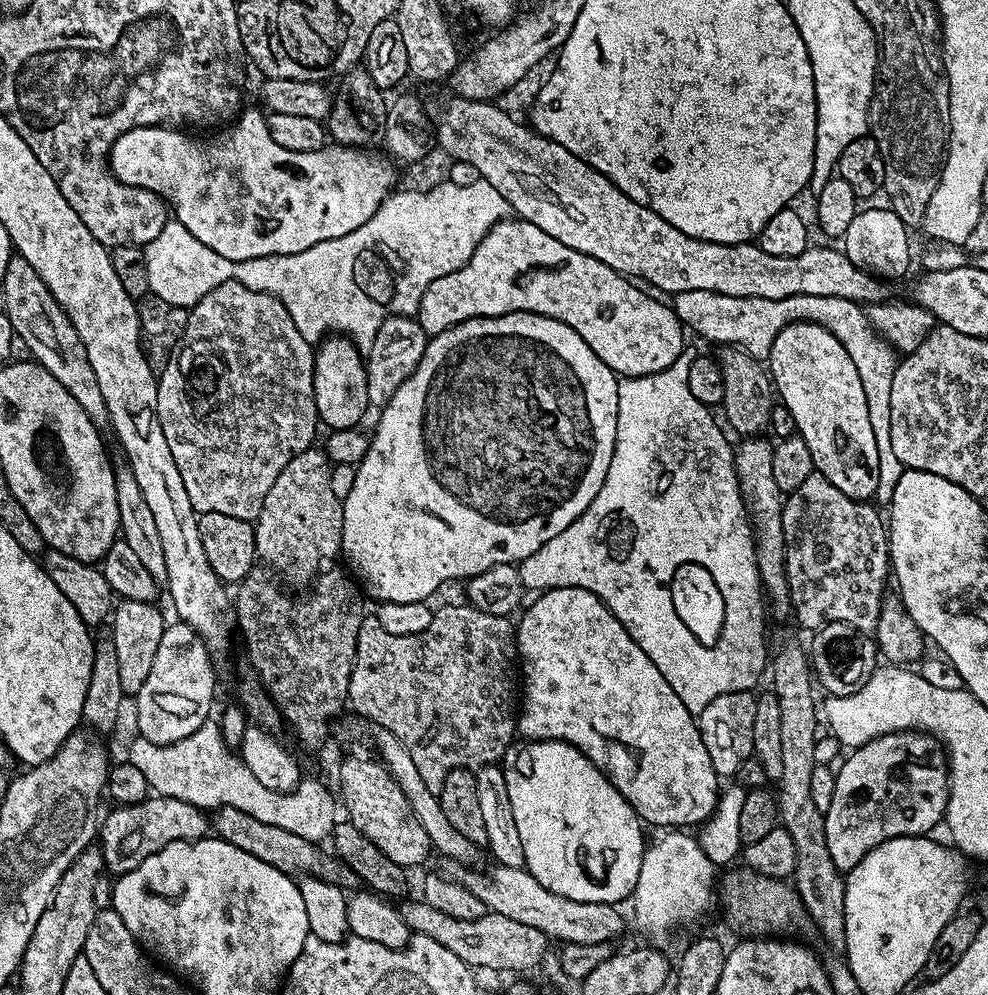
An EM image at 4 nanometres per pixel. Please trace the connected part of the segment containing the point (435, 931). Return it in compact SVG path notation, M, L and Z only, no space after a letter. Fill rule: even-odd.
M416 898L416 900L403 901L403 906L399 907L399 914L407 923L409 931L417 935L428 936L436 942L445 946L446 950L458 954L458 958L462 958L462 962L466 962L469 968L479 970L479 968L489 968L492 972L520 972L516 974L528 974L531 968L536 968L544 960L544 955L548 952L548 944L550 945L550 937L542 930L534 930L534 926L525 926L522 922L514 922L514 918L506 918L506 914L498 914L497 912L485 911L482 918L474 918L473 920L462 920L451 918L442 911L437 910L434 906Z

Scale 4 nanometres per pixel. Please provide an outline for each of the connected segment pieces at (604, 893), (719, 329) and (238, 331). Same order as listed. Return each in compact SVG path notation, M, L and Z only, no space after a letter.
M524 740L513 743L504 756L502 767L506 778L506 791L510 794L510 810L514 810L518 838L522 838L524 867L527 868L528 873L534 878L538 878L538 882L542 882L542 886L546 886L546 890L550 890L554 894L562 894L562 898L572 898L574 902L602 902L603 904L619 905L620 900L627 901L636 890L638 870L642 870L642 858L646 847L643 832L645 829L642 827L640 817L626 802L626 798L622 798L618 789L608 781L606 773L594 762L590 762L590 758L586 758L586 754L582 754L577 748L561 740Z
M686 290L685 292L675 293L671 297L670 307L676 316L682 321L689 329L692 328L704 340L713 340L716 346L735 346L743 348L745 352L757 358L767 357L768 351L774 346L774 338L778 338L778 334L786 326L791 324L799 324L801 322L806 324L817 324L826 330L830 330L830 334L834 334L834 338L838 338L838 342L842 342L842 346L846 346L846 354L850 354L850 359L854 361L854 367L858 370L858 378L862 378L862 390L866 393L866 410L870 413L870 426L874 430L874 442L878 442L878 490L874 497L875 503L880 503L881 506L887 506L892 502L892 495L894 494L894 486L898 486L898 478L902 478L905 466L902 462L898 462L897 455L894 454L894 446L890 442L890 389L894 383L894 370L898 363L898 353L879 332L873 328L872 323L868 321L868 313L859 304L855 304L853 300L846 298L834 298L833 296L791 296L790 298L742 298L741 296L727 296L726 294L714 294L714 290Z
M231 280L225 284L219 284L214 290L205 294L188 313L186 330L174 346L170 362L166 370L159 373L156 382L158 394L158 422L162 426L162 434L166 438L166 446L170 446L170 454L174 454L174 463L178 466L178 474L182 474L182 483L186 486L186 494L190 494L190 502L196 507L197 513L217 512L218 514L230 514L234 518L255 521L262 510L262 502L266 494L270 494L270 486L278 479L278 474L286 470L290 458L302 454L302 450L313 447L318 429L318 417L316 415L316 403L314 402L314 366L316 354L313 345L298 334L298 326L294 326L294 318L290 318L290 310L276 296L271 296L258 290L250 290L245 284Z

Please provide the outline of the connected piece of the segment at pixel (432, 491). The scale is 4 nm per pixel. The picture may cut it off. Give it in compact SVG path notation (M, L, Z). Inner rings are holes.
M507 312L505 316L475 316L461 324L447 328L431 337L422 354L422 362L398 386L394 398L385 408L379 409L380 421L376 424L376 433L370 436L371 444L365 457L355 466L356 477L350 494L343 500L344 532L340 536L342 556L348 559L357 581L363 582L362 588L376 602L418 602L427 601L443 584L451 580L467 582L473 576L490 570L490 566L499 564L519 565L520 561L530 558L534 550L546 546L550 538L562 534L566 526L570 526L594 502L602 482L606 478L606 470L610 466L610 458L616 449L616 427L618 426L618 377L616 373L582 342L582 334L578 334L566 322L558 322L549 316L533 312ZM432 462L452 464L452 498L450 492L444 490L432 472Z

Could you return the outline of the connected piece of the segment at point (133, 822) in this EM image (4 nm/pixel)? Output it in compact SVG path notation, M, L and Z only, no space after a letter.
M152 794L137 804L116 806L113 809L99 825L98 847L105 856L105 869L112 871L113 868L117 877L134 871L139 864L146 862L146 858L150 858L150 854L158 854L158 850L170 842L202 840L210 832L210 820L205 809L195 808L190 802L182 802L178 798Z

